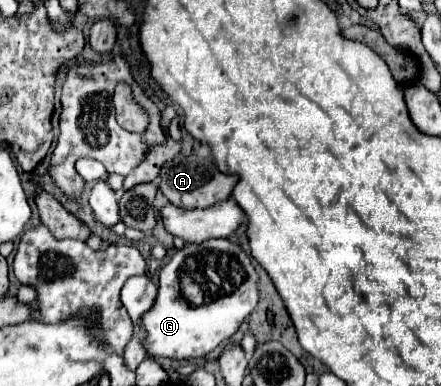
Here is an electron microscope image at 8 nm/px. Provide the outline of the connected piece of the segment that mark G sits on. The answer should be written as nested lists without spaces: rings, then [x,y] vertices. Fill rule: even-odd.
[[[207,240],[203,244],[187,244],[177,250],[173,258],[161,268],[159,274],[159,296],[153,308],[141,318],[143,328],[147,330],[145,346],[151,356],[189,360],[203,358],[211,350],[215,350],[223,340],[231,338],[239,324],[257,308],[259,302],[259,274],[255,270],[253,258],[231,240]],[[201,252],[213,252],[215,274],[217,274],[217,296],[209,304],[193,306],[185,298],[181,298],[179,290],[179,270],[183,268],[187,258],[197,258]]]

